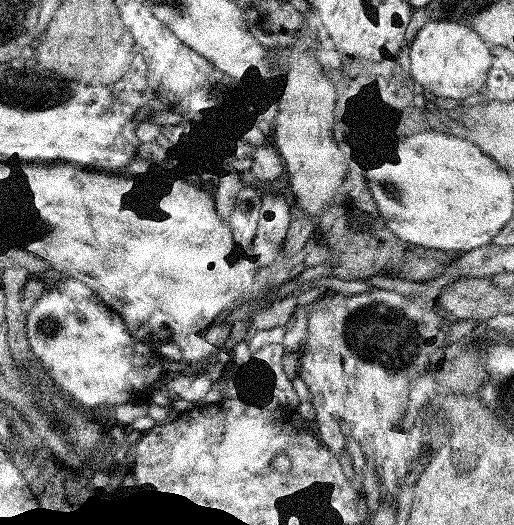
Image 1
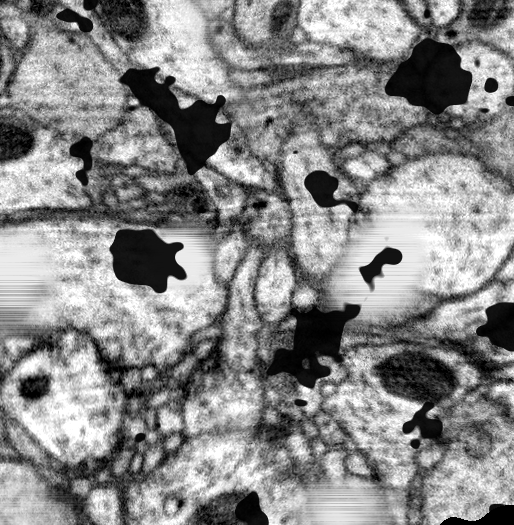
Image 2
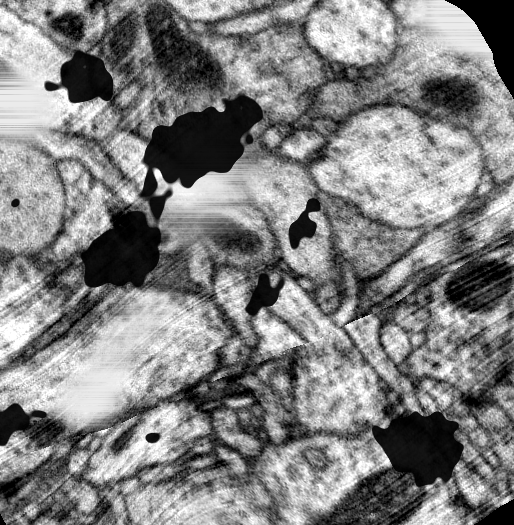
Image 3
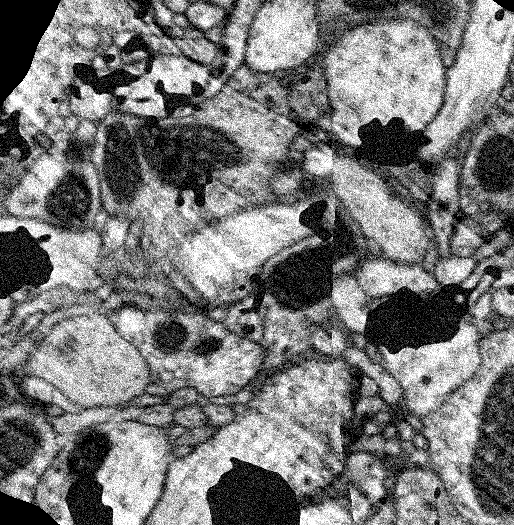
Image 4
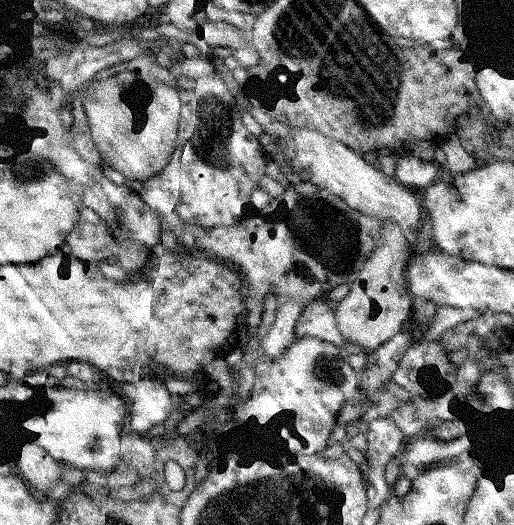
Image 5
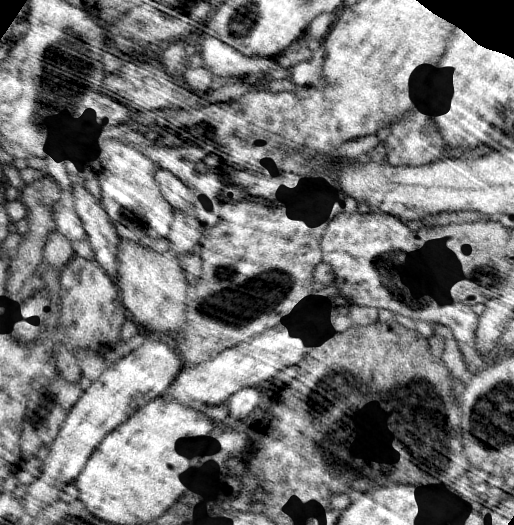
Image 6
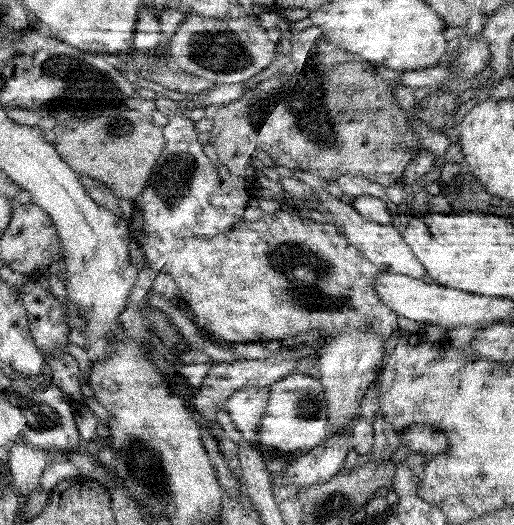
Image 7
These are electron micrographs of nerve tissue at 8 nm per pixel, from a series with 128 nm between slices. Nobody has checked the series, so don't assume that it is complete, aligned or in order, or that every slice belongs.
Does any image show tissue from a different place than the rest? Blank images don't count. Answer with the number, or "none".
none

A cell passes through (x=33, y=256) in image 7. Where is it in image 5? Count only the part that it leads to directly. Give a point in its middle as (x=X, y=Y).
(x=94, y=244)

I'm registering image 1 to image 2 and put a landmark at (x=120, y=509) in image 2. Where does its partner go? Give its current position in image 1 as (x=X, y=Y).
(x=121, y=456)

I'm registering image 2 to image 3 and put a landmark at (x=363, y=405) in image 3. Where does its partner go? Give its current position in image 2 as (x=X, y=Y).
(x=242, y=421)

